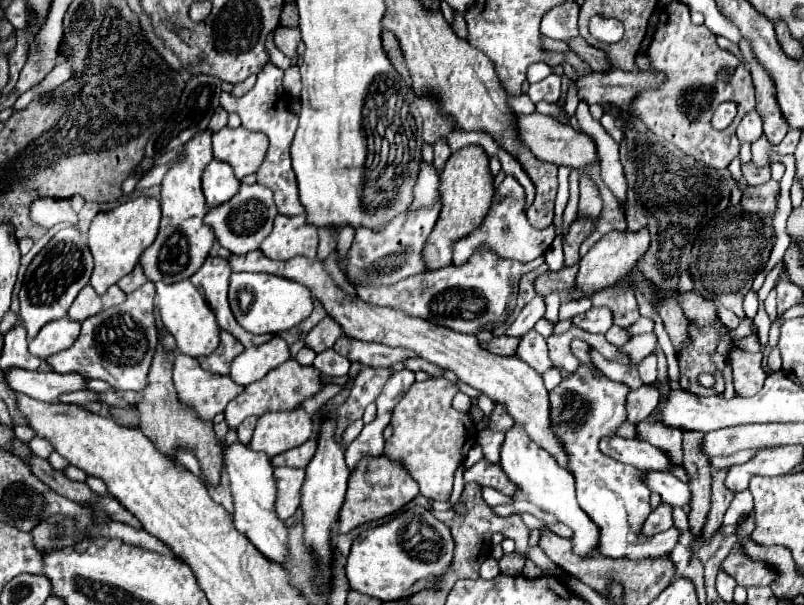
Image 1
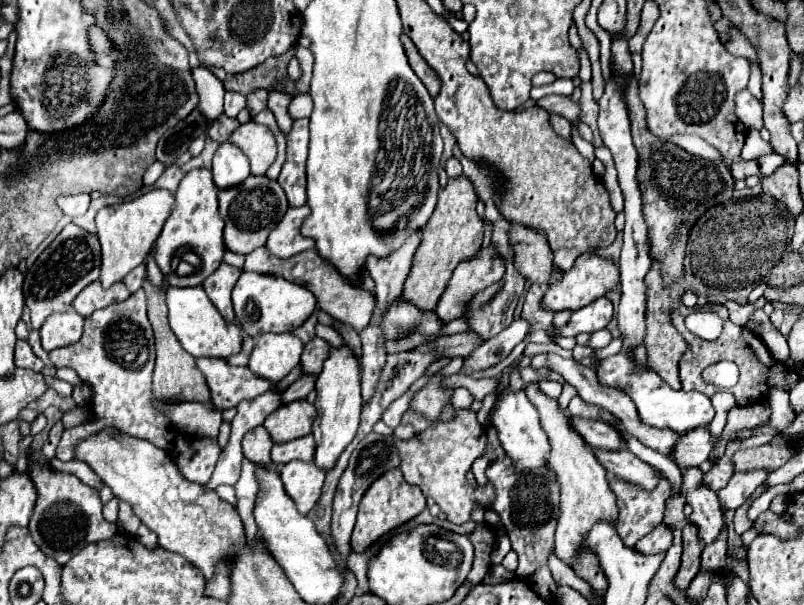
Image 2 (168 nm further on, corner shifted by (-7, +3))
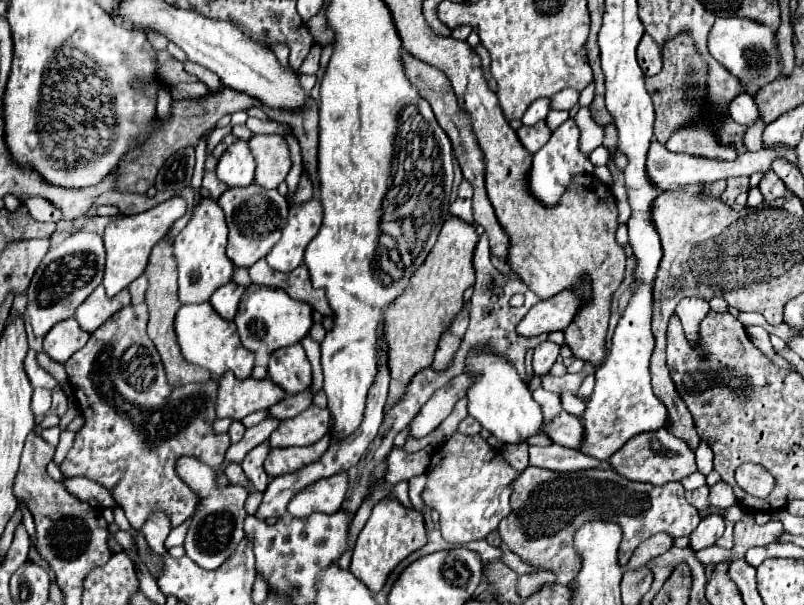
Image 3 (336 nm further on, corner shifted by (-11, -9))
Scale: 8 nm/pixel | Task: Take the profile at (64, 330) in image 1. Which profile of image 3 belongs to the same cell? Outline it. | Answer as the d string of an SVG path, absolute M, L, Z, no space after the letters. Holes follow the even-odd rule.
M74 317L68 321L60 321L60 325L54 325L46 337L44 337L44 351L50 359L58 363L66 363L78 349L82 349L88 341L88 333L78 325Z

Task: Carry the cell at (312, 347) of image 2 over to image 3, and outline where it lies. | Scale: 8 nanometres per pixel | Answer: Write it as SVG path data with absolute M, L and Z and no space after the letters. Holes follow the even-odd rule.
M306 389L300 395L286 395L284 401L272 405L272 409L268 409L268 417L276 417L278 421L284 421L302 413L310 405L312 405L312 393L310 389Z

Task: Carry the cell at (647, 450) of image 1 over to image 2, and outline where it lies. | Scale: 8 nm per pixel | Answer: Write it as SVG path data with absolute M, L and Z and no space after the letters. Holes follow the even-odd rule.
M572 417L572 427L574 427L574 429L584 437L584 441L588 441L588 445L592 445L594 449L600 449L600 451L616 451L616 449L626 447L626 441L622 439L620 431L614 429L612 425L604 423L604 421Z

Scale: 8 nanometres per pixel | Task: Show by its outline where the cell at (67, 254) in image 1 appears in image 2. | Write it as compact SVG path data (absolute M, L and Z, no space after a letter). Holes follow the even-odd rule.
M70 223L62 233L44 249L36 263L26 271L24 297L32 313L32 329L40 329L46 317L52 313L64 313L70 309L76 295L100 277L100 243L98 237Z

